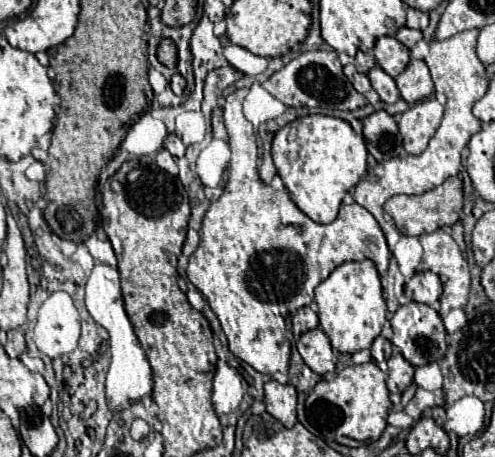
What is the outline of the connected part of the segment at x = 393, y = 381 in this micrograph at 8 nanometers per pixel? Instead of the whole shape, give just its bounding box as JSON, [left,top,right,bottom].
[387,353,413,393]

